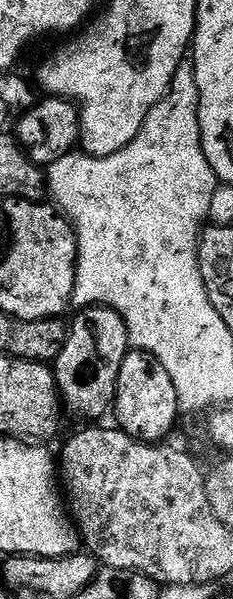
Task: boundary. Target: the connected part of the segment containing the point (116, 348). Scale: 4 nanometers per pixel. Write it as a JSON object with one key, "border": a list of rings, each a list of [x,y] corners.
{"border":[[[84,307],[78,314],[75,320],[70,320],[65,349],[61,349],[61,353],[55,358],[53,370],[64,408],[70,414],[72,411],[73,414],[87,419],[83,421],[99,421],[106,411],[108,414],[112,410],[117,377],[121,373],[121,361],[125,361],[131,347],[131,338],[121,313],[117,313],[111,307]]]}

